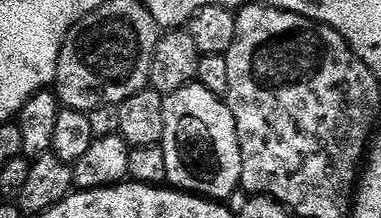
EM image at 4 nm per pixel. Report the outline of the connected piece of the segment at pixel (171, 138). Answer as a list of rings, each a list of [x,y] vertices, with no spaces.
[[[196,81],[190,83],[185,89],[177,89],[177,93],[166,96],[164,98],[164,135],[161,142],[163,152],[165,153],[165,169],[167,170],[167,183],[172,188],[188,192],[192,195],[202,195],[203,198],[212,201],[227,201],[227,198],[236,190],[237,192],[241,187],[241,145],[239,144],[239,138],[237,137],[237,125],[233,121],[233,113],[228,109],[226,102],[222,98],[219,99],[210,91],[207,87],[202,87],[202,82]]]

